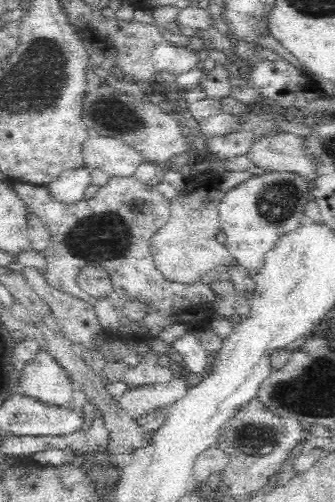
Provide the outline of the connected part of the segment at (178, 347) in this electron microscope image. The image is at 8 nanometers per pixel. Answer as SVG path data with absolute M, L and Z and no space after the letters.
M187 332L180 338L171 343L172 349L181 355L183 362L179 369L178 375L181 377L191 375L206 375L208 373L208 354L204 349L204 343L195 337L193 334Z

